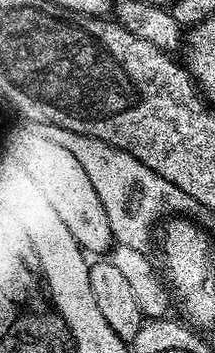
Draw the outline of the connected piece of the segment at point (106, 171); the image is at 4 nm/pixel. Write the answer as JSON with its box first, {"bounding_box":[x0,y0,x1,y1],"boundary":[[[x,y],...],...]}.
{"bounding_box":[58,129,198,252],"boundary":[[[66,129],[60,130],[58,140],[83,164],[91,185],[95,187],[95,193],[107,211],[113,238],[118,244],[131,247],[132,250],[148,252],[151,249],[153,223],[169,215],[187,215],[198,210],[197,201],[188,193],[157,172],[151,171],[125,149],[115,148],[106,141]]]}

